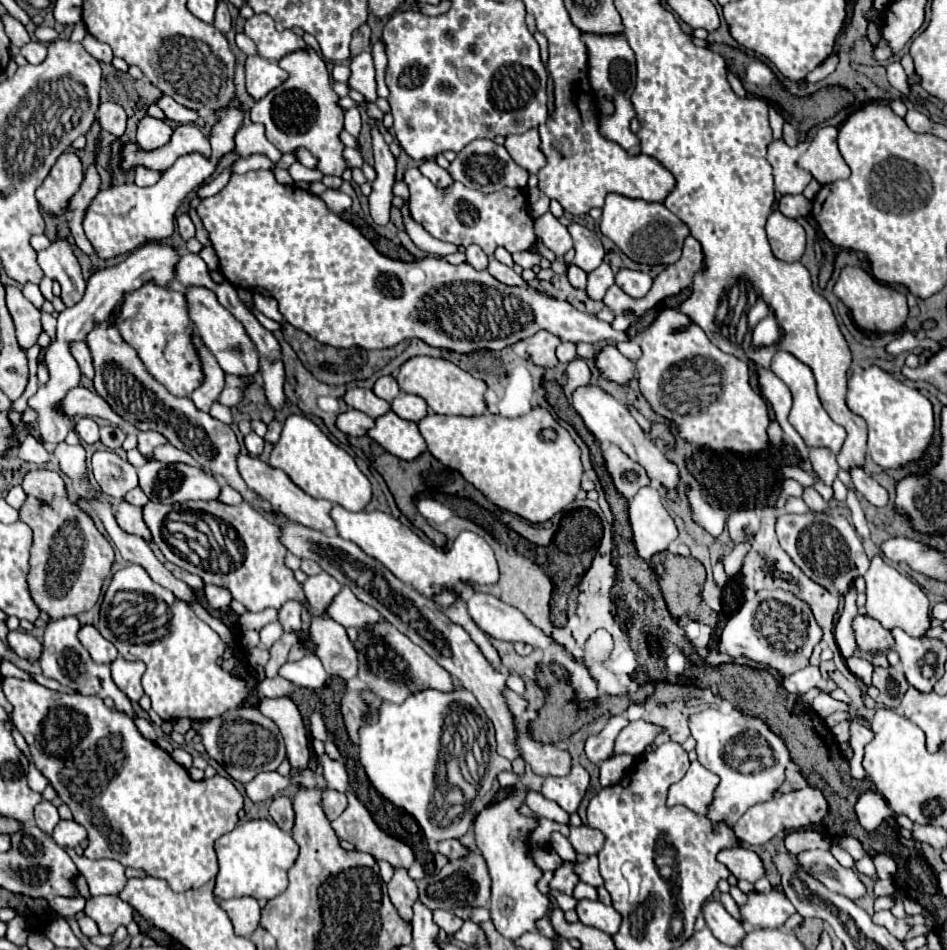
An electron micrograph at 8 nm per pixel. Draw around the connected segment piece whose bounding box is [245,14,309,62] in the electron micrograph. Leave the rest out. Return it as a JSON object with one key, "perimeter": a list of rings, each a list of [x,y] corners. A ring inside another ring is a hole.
{"perimeter":[[[255,14],[253,18],[249,18],[245,22],[245,34],[257,44],[259,56],[273,62],[281,60],[291,52],[309,50],[305,40],[295,36],[291,30],[279,32],[269,14]]]}

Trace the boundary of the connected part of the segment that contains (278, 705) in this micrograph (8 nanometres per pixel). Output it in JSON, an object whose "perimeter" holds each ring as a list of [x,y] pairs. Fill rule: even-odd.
{"perimeter":[[[287,696],[275,698],[275,700],[261,698],[259,710],[261,710],[261,714],[271,718],[279,726],[285,746],[287,746],[287,758],[289,758],[291,768],[305,770],[311,754],[309,754],[305,726],[303,726],[303,720],[301,720],[299,710],[293,704],[293,700]]]}

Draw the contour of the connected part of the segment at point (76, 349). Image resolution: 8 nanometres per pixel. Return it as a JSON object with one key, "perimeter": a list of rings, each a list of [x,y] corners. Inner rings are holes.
{"perimeter":[[[75,342],[73,346],[71,346],[71,350],[73,350],[73,356],[77,358],[77,362],[79,362],[79,368],[81,368],[81,372],[89,378],[89,380],[93,380],[93,376],[95,376],[95,370],[93,370],[93,360],[91,360],[91,350],[89,350],[89,346],[87,346],[87,342]]]}

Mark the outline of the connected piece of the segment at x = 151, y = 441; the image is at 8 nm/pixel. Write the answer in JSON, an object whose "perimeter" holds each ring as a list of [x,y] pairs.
{"perimeter":[[[145,430],[145,432],[137,432],[137,438],[139,438],[139,450],[143,454],[149,456],[149,450],[153,450],[153,446],[159,446],[159,444],[165,444],[167,438],[159,432],[153,432],[153,430]]]}

